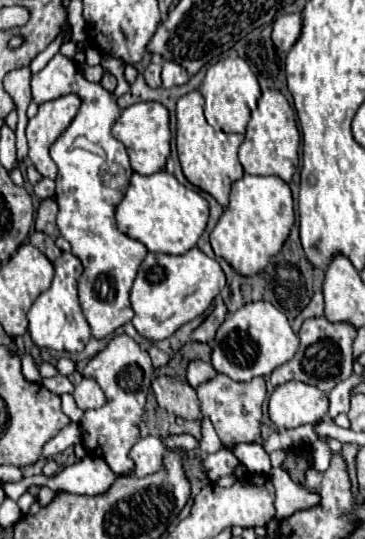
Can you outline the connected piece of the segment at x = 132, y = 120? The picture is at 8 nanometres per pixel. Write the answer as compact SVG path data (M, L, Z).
M138 102L134 106L128 106L116 120L112 136L126 146L132 170L136 174L150 176L166 166L166 160L170 156L170 128L168 128L168 110L160 102Z

